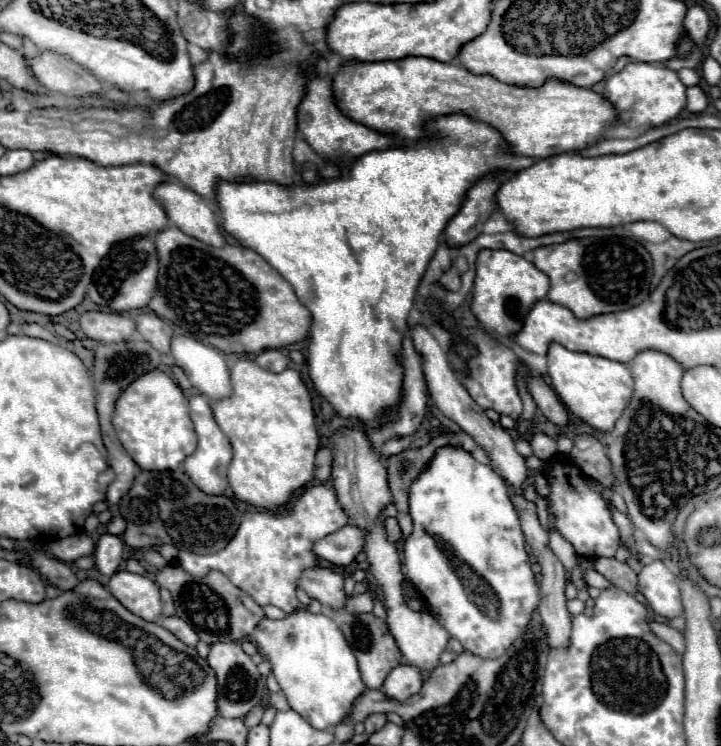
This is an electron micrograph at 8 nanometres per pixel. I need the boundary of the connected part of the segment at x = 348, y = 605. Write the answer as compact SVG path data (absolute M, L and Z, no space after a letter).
M370 583L370 587L368 587L366 593L356 595L356 597L348 597L346 603L344 603L344 607L342 607L342 613L368 613L368 611L372 611L374 601L370 597L370 591L374 591L374 589L376 589L376 585Z

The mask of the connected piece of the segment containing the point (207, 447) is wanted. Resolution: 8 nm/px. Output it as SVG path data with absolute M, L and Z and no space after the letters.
M192 395L190 399L190 419L194 423L194 431L198 435L198 449L184 461L184 473L192 477L192 483L204 491L204 493L224 493L228 487L228 465L232 463L232 445L228 437L220 431L216 425L216 419L212 417L210 401L204 395Z

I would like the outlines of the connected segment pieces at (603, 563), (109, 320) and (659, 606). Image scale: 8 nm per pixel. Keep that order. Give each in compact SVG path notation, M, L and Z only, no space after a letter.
M594 559L594 569L602 573L608 581L612 581L618 589L626 593L634 593L636 573L628 563L620 563L618 559Z
M90 311L80 315L80 327L94 341L126 341L136 331L136 323L120 313Z
M652 561L642 567L638 589L660 619L674 619L684 613L678 577L662 561Z

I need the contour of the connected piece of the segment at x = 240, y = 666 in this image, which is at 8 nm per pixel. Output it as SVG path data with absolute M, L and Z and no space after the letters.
M218 641L212 645L208 653L208 665L218 675L218 711L222 717L246 717L256 705L262 703L266 685L256 663L242 651L238 641Z

